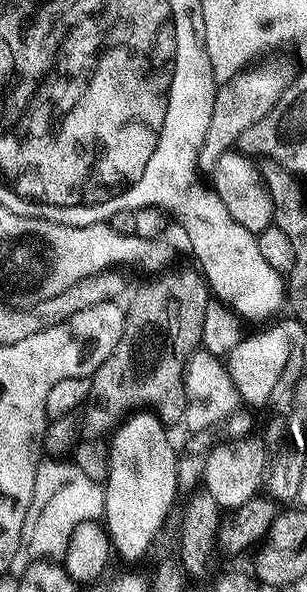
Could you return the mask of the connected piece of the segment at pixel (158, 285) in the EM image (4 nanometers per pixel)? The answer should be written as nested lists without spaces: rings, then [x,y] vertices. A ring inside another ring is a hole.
[[[198,270],[170,271],[136,289],[131,304],[125,307],[123,332],[121,341],[117,341],[117,349],[113,349],[113,353],[109,353],[109,357],[105,357],[103,364],[90,376],[91,397],[81,411],[83,427],[88,431],[88,436],[106,436],[128,416],[144,409],[157,415],[165,425],[183,423],[183,415],[187,412],[187,387],[183,384],[183,375],[187,372],[192,353],[201,347],[201,321],[205,321],[209,288]]]

